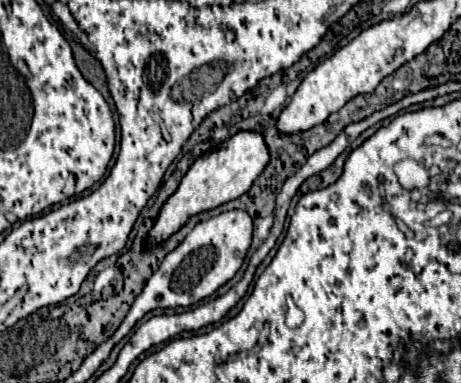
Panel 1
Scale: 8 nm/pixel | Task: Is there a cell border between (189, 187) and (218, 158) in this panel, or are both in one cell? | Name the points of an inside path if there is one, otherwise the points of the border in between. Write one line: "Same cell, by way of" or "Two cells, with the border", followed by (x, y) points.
Same cell, by way of (209, 174)

